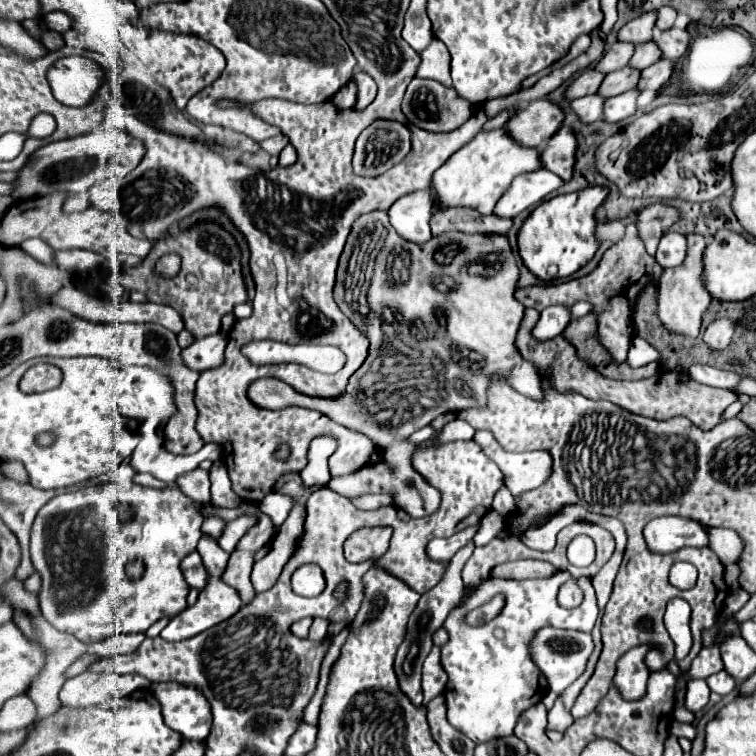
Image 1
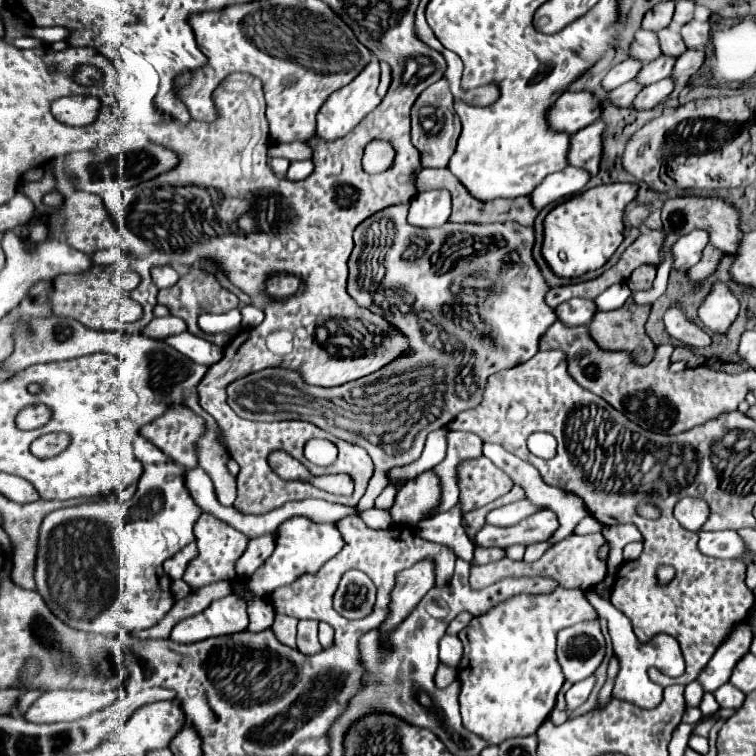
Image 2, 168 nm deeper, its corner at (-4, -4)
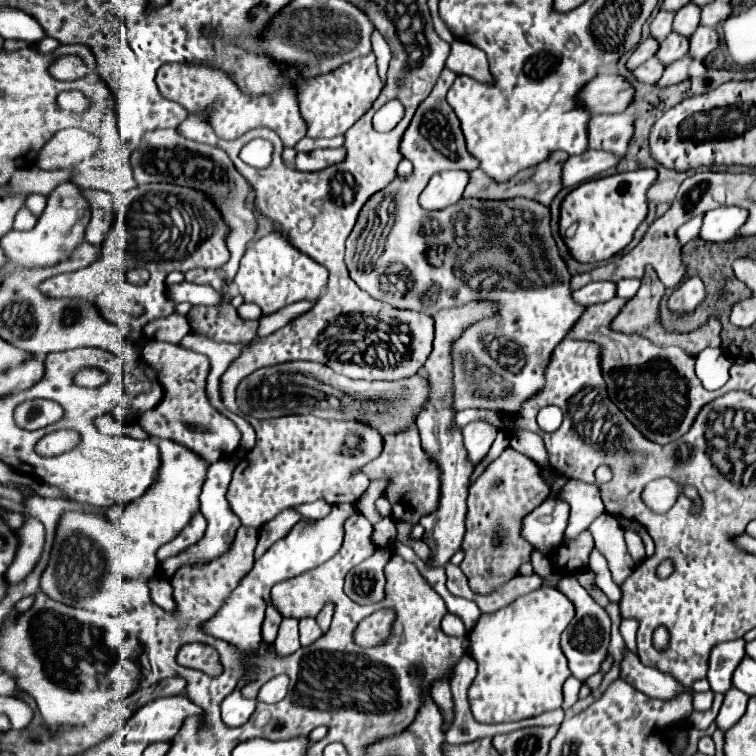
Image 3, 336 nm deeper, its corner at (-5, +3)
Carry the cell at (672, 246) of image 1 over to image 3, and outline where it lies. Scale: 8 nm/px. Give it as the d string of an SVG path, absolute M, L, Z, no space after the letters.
M721 206L707 212L701 228L701 238L709 242L725 242L733 240L739 228L747 222L749 210L739 206Z

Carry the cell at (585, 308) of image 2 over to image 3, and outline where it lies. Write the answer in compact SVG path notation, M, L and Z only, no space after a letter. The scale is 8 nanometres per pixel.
M591 282L579 290L573 292L575 302L579 302L581 306L591 306L591 304L599 304L599 302L607 302L617 294L617 286L615 282Z

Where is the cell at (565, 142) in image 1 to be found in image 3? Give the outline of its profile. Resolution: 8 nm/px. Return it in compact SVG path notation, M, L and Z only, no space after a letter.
M631 112L593 116L589 122L589 148L609 150L625 156L635 132L635 116Z

